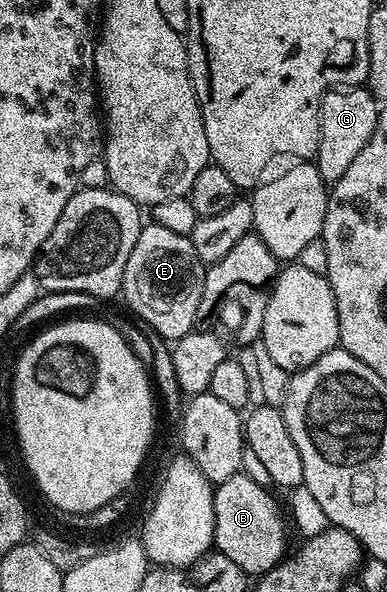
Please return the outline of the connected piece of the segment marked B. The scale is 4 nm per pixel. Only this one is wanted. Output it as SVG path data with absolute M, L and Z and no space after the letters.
M242 472L234 474L214 489L215 552L226 555L226 559L231 559L233 563L238 563L238 567L242 567L242 571L249 575L270 571L285 560L289 552L290 525L281 502L280 505L276 502L272 492L271 488L259 486Z

